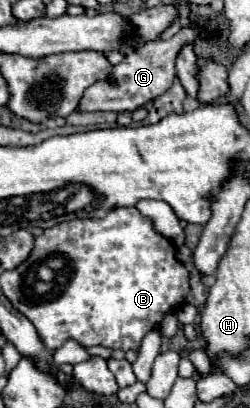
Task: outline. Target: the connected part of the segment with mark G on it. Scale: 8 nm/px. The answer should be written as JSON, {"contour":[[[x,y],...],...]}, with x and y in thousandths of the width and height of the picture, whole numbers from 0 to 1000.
{"contour":[[[720,71],[688,96],[648,100],[648,96],[616,96],[568,115],[552,115],[544,125],[504,130],[496,150],[464,164],[448,164],[448,179],[424,199],[384,199],[376,208],[360,208],[344,218],[344,228],[328,233],[328,248],[312,252],[312,272],[456,272],[456,277],[488,277],[488,272],[536,272],[568,257],[584,257],[592,248],[608,248],[616,238],[648,233],[656,223],[680,218],[696,189],[704,189],[704,169],[696,169],[696,150],[704,135],[720,130],[736,105],[768,105],[776,91],[816,86],[816,71]]]}

